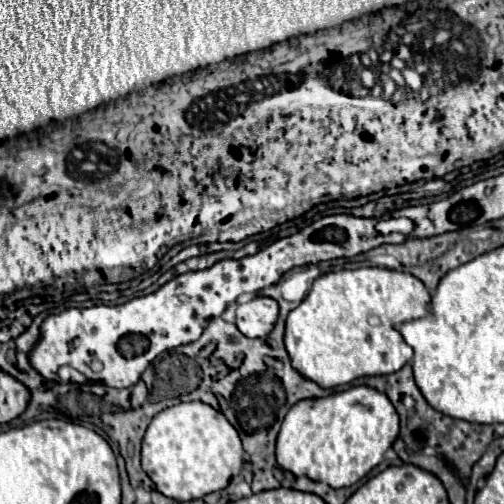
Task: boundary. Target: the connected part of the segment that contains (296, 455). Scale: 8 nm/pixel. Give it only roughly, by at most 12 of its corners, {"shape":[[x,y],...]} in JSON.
{"shape":[[354,386],[292,406],[276,460],[356,484],[398,438],[382,392]]}

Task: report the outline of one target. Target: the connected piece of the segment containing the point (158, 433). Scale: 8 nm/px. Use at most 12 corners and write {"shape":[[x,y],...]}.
{"shape":[[202,402],[156,414],[142,468],[178,502],[218,492],[244,450]]}

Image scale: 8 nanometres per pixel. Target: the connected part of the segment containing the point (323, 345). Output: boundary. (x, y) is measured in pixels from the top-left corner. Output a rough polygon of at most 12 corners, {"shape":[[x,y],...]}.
{"shape":[[408,272],[322,274],[286,318],[322,388],[398,372],[428,316]]}

